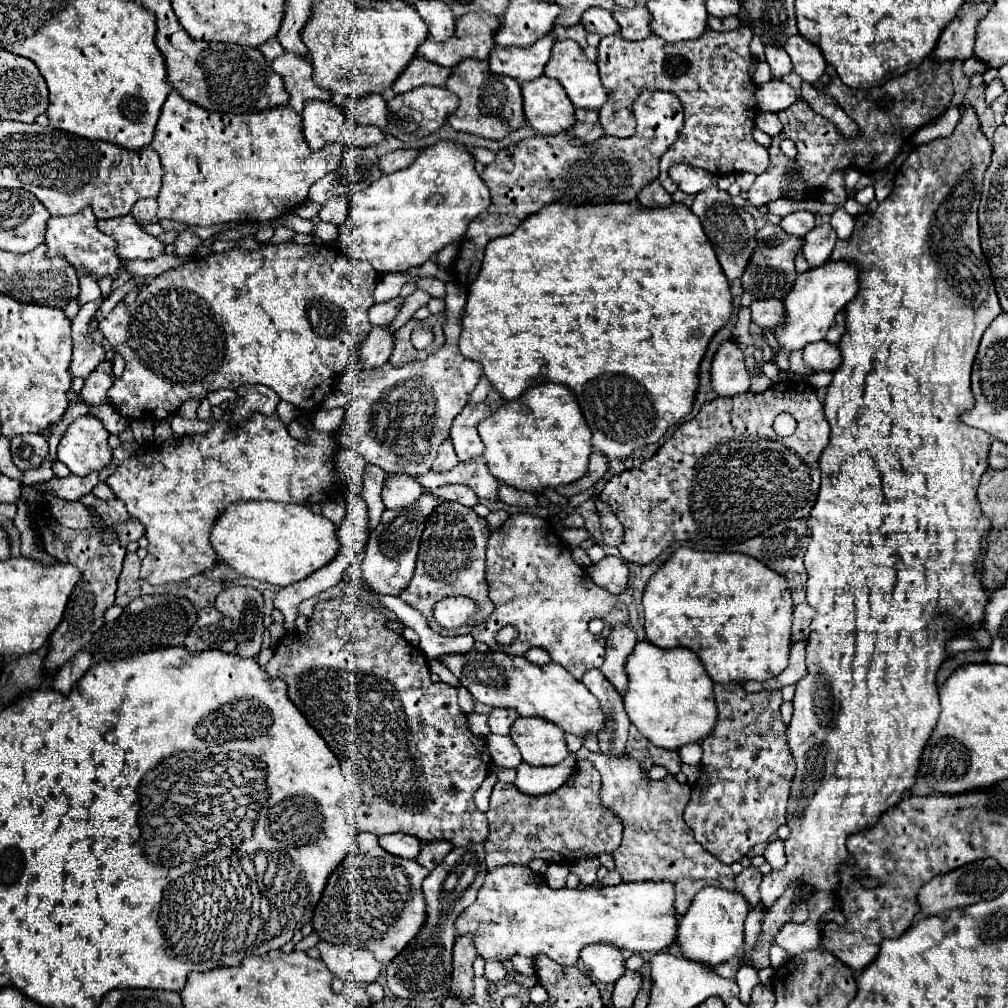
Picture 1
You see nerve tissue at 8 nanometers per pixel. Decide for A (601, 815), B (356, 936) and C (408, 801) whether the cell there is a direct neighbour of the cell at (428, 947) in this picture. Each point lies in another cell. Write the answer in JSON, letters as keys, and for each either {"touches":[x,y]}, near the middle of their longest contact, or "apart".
{"A":{"touches":[485,857]},"B":{"touches":[423,922]},"C":{"touches":[467,844]}}

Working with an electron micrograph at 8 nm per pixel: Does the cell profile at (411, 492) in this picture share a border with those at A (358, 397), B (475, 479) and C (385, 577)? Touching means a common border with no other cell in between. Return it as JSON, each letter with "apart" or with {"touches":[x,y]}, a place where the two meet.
{"A":{"touches":[403,473]},"B":{"touches":[420,483]},"C":{"touches":[406,505]}}

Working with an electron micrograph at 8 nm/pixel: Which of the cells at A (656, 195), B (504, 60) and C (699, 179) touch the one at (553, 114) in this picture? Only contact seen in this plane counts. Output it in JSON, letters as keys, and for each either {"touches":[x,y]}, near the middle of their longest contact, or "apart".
{"A":"apart","B":{"touches":[532,79]},"C":"apart"}

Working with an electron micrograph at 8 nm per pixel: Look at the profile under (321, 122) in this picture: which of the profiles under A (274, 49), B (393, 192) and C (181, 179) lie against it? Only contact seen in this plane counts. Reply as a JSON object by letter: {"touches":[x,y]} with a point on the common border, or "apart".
{"A":"apart","B":"apart","C":{"touches":[307,142]}}

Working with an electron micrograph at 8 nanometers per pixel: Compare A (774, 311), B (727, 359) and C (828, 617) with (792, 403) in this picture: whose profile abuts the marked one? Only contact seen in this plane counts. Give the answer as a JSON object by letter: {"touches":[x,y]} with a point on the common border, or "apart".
{"A":"apart","B":{"touches":[735,394]},"C":{"touches":[818,459]}}

